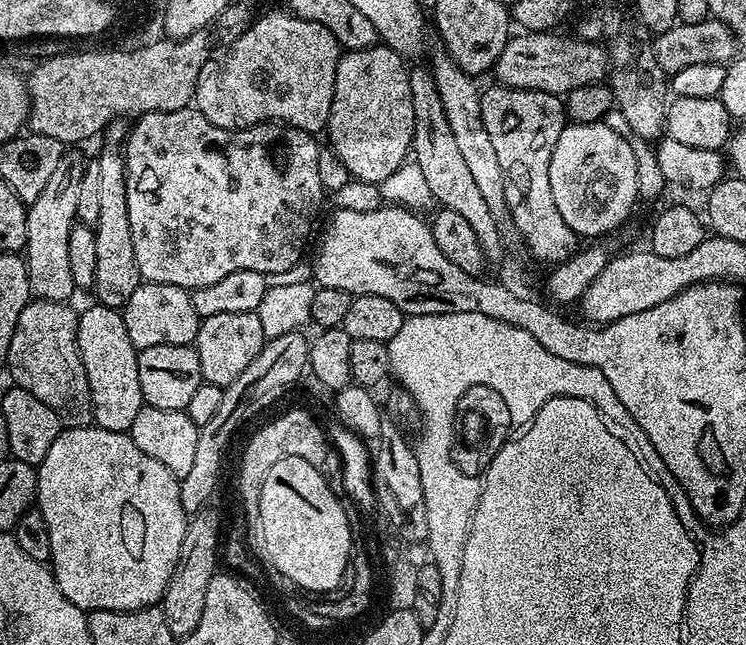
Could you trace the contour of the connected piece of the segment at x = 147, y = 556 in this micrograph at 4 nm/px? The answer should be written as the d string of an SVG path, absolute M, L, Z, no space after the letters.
M89 426L87 428L64 428L54 438L54 446L46 453L46 458L36 468L36 499L35 507L46 518L46 530L50 530L50 567L52 576L56 579L58 590L74 606L91 610L118 610L119 612L136 612L140 608L150 608L159 605L164 599L164 591L174 574L174 566L178 566L178 554L182 550L182 538L186 538L186 526L190 516L184 511L180 497L180 482L162 462L150 458L143 450L134 446L131 435L127 432L111 432L105 428Z

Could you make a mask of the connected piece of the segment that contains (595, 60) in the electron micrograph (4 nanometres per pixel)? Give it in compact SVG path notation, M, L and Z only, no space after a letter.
M555 31L526 32L506 42L494 69L494 76L505 88L525 88L563 97L578 86L601 83L609 75L610 57L603 43L572 36L556 36Z

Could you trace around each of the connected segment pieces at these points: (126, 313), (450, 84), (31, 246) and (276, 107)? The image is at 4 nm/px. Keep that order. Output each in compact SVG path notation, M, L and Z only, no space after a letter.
M147 282L140 283L134 294L130 294L130 302L124 304L122 315L126 322L126 334L130 334L130 342L134 342L137 350L163 344L192 344L202 319L194 310L192 292L189 289Z
M447 54L439 55L430 61L430 67L434 74L434 82L438 86L438 94L442 97L442 106L446 109L450 130L454 133L462 158L466 161L466 166L470 169L474 183L478 185L478 190L494 217L494 222L498 222L498 230L504 237L511 237L516 227L506 206L506 188L502 186L502 166L498 162L494 145L490 143L490 134L486 134L486 126L482 123L481 85L476 85L479 83L473 77L467 76Z
M76 150L65 151L62 162L58 162L58 170L54 170L50 182L42 189L42 194L33 204L27 205L26 242L24 243L24 265L30 278L32 296L41 300L71 301L72 292L77 291L74 274L70 274L70 230L78 221L78 182L82 182L82 174L86 167L80 161Z
M287 10L257 15L241 36L233 39L228 52L219 59L209 60L202 70L196 87L194 107L214 126L238 129L249 128L265 122L290 124L304 132L313 134L327 129L330 106L334 98L334 78L342 55L342 45L326 26L318 22L303 20Z

